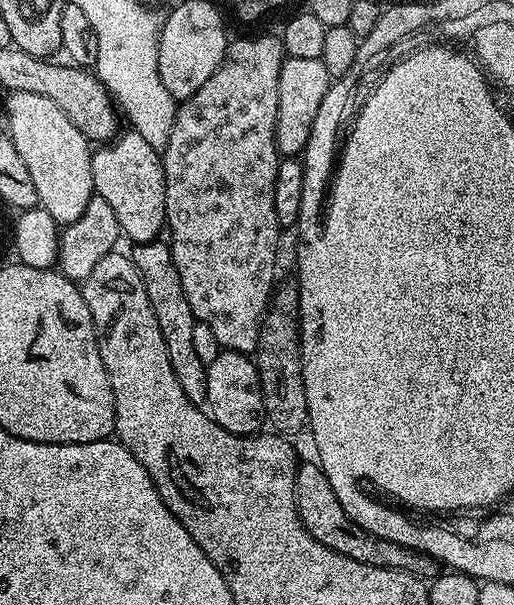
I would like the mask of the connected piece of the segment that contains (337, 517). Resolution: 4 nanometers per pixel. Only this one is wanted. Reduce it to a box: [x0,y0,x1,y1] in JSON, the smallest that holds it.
[295,462,442,582]

